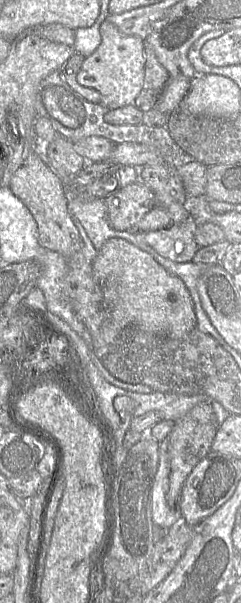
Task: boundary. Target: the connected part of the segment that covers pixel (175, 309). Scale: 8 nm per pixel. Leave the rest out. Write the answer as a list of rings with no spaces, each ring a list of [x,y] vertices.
[[[126,239],[107,240],[93,260],[92,267],[103,294],[104,312],[119,325],[139,327],[172,339],[183,338],[196,328],[193,302],[183,281]]]

